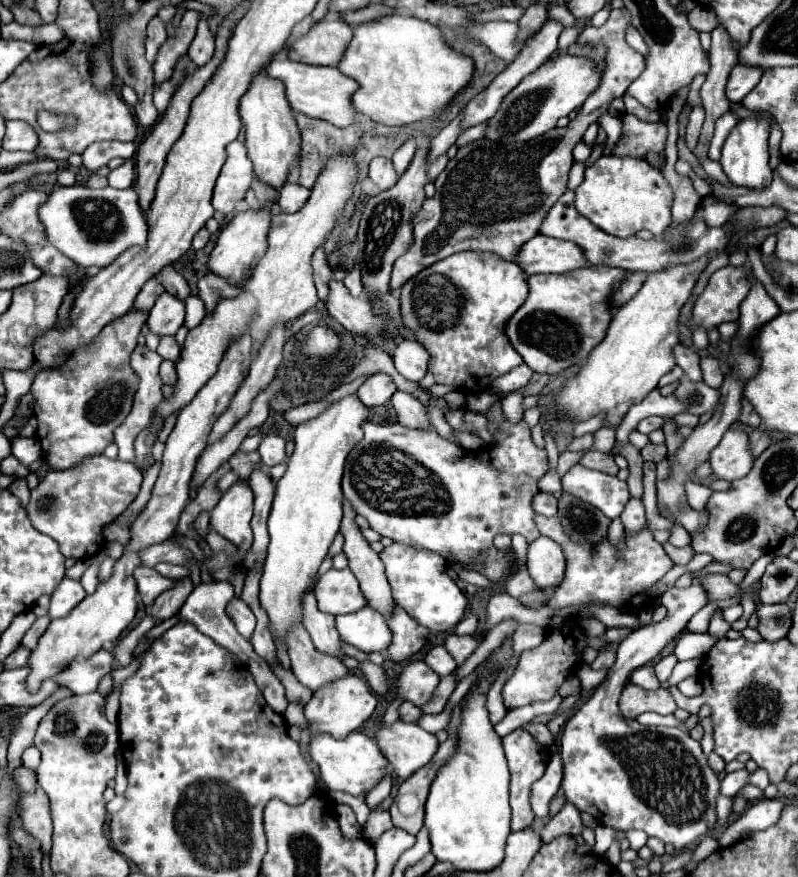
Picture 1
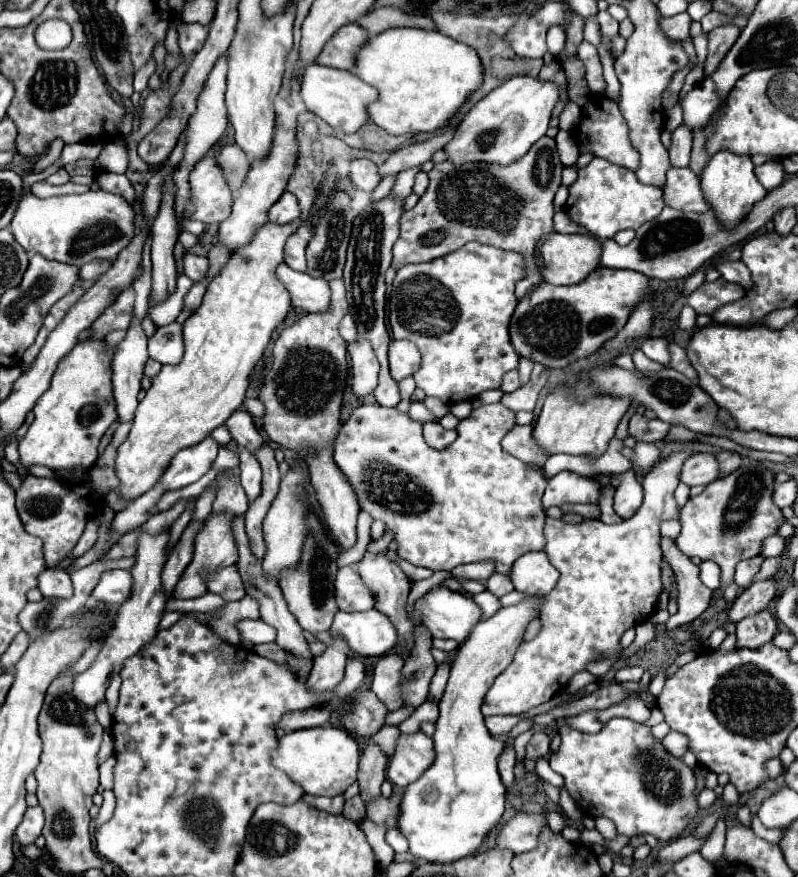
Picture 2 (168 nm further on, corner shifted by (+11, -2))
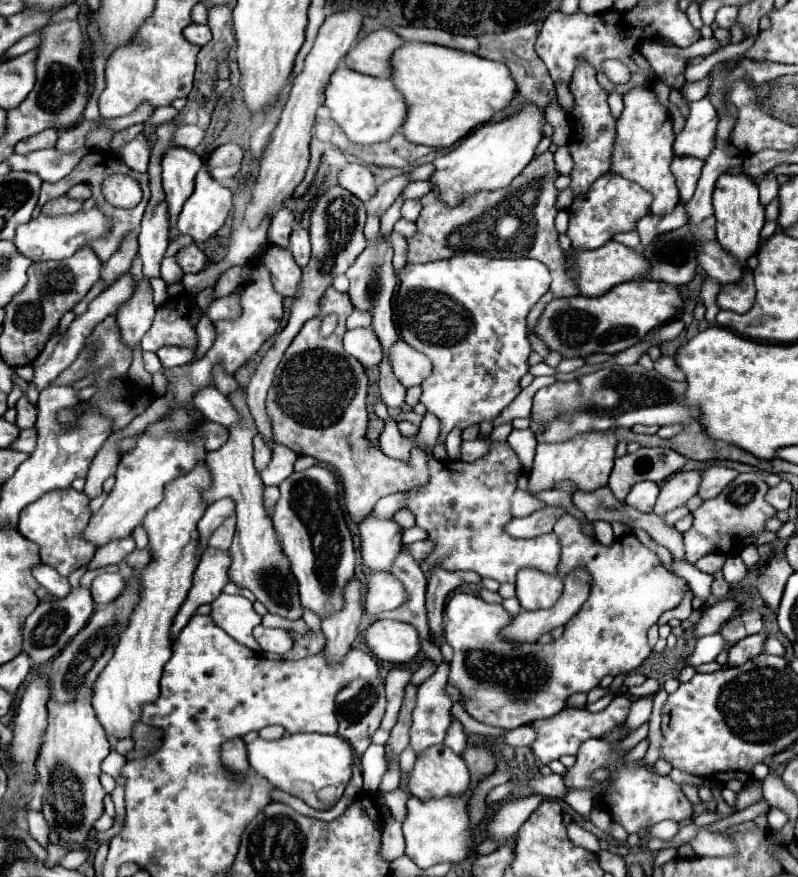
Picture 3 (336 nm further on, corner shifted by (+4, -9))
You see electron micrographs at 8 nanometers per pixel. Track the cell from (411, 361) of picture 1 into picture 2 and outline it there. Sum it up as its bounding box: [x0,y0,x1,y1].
[389,340,421,382]

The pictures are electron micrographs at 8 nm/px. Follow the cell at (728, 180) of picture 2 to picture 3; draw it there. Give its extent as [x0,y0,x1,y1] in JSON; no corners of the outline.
[712,175,766,267]

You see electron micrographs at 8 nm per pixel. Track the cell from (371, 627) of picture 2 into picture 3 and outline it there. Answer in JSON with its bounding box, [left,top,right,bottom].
[364,621,420,663]

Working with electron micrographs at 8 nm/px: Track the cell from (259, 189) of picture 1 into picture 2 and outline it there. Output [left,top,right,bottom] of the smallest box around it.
[219,144,251,190]

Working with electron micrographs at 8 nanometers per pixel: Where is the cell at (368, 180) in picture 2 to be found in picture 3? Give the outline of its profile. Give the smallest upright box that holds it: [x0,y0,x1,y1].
[338,163,376,201]

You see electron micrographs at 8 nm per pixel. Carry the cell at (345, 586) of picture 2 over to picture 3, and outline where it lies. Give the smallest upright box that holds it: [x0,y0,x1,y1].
[364,571,408,615]

